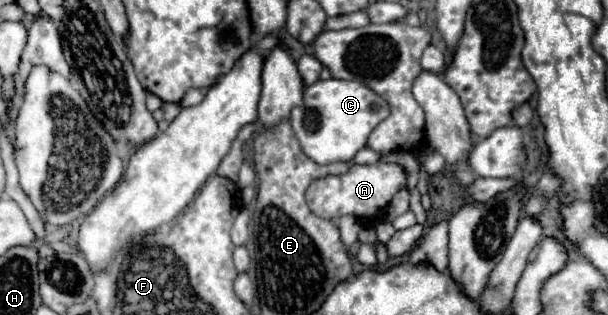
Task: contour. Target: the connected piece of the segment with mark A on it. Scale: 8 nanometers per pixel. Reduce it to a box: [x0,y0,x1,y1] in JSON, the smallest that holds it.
[305,162,407,220]

